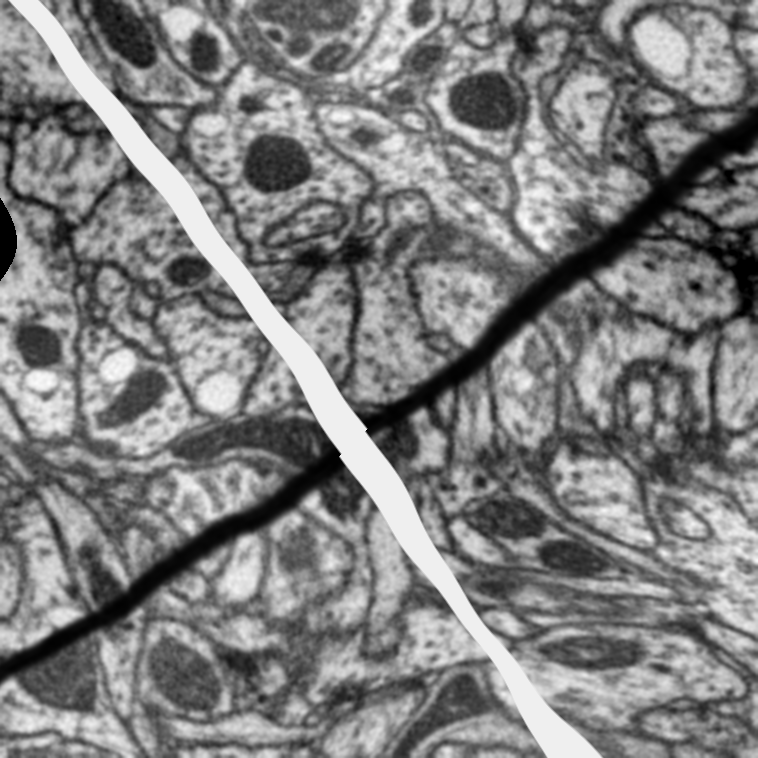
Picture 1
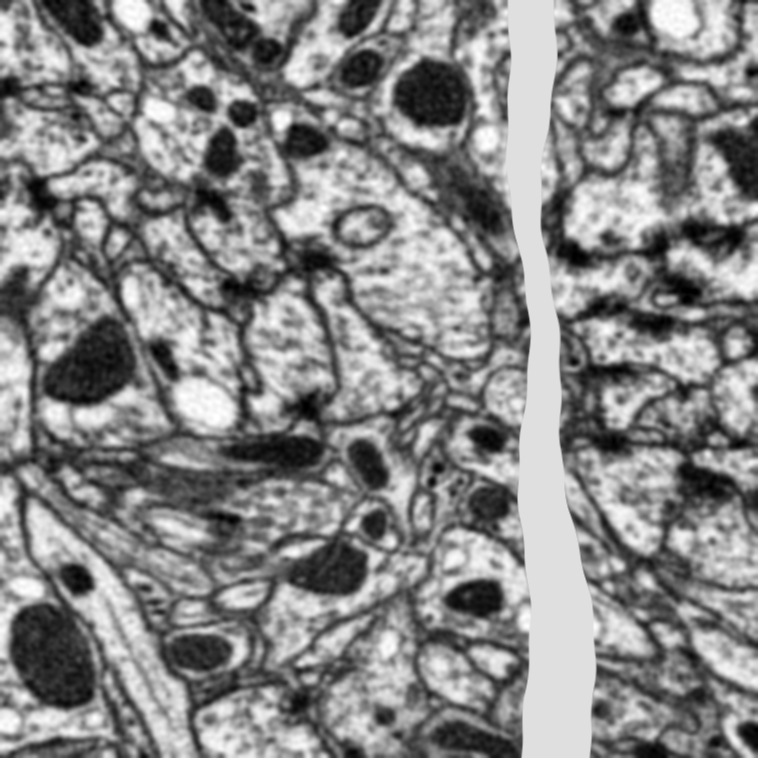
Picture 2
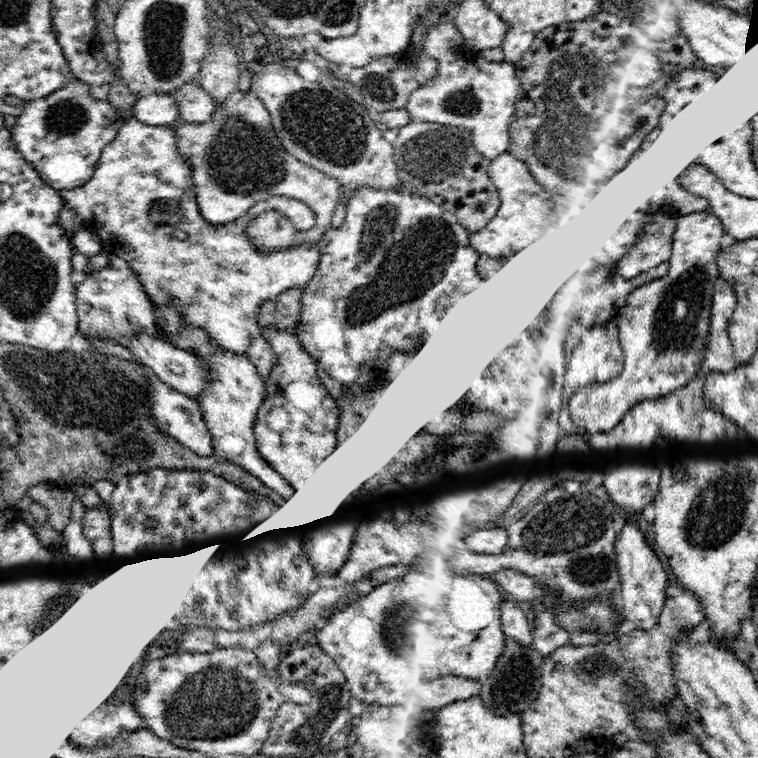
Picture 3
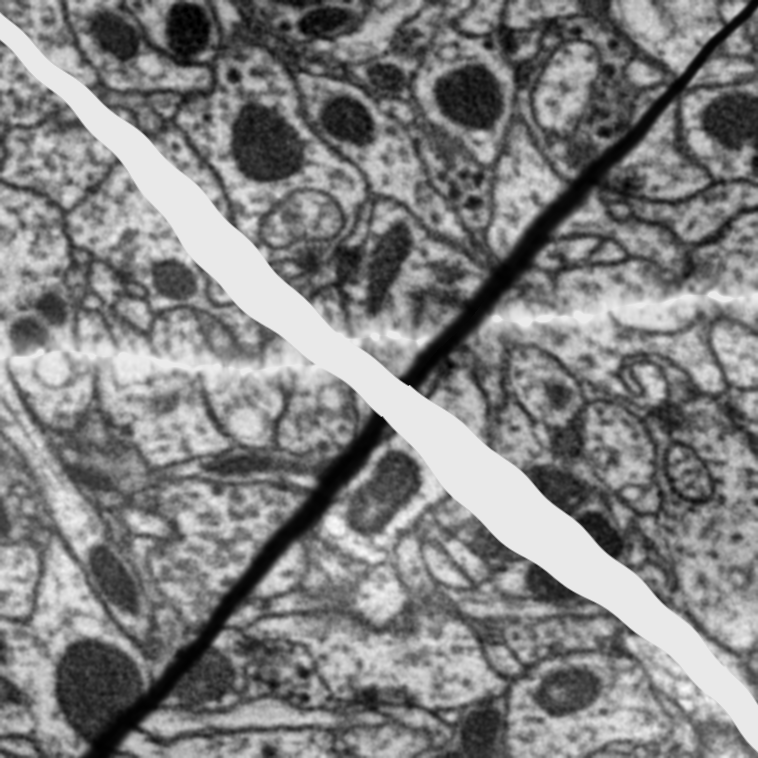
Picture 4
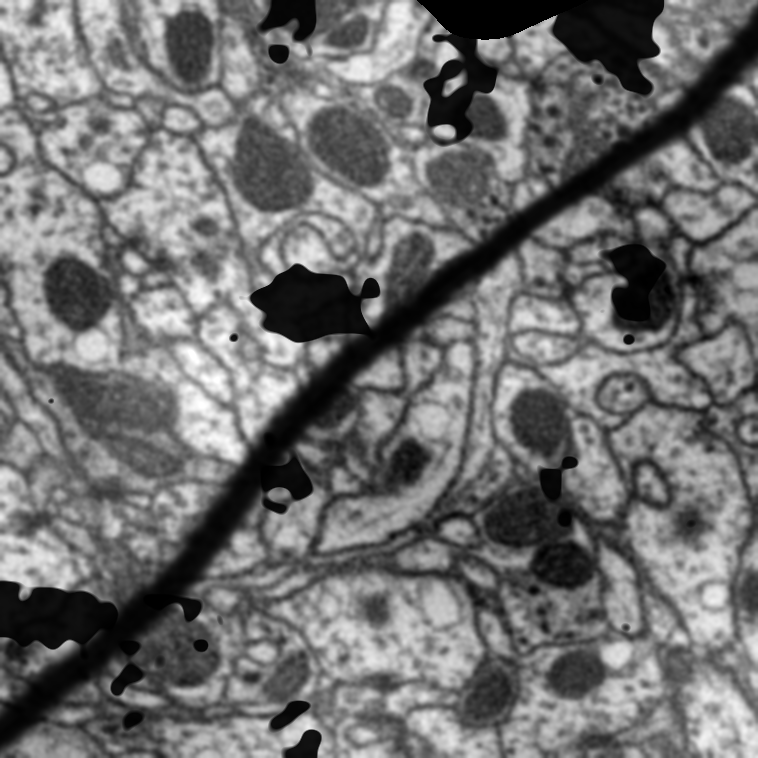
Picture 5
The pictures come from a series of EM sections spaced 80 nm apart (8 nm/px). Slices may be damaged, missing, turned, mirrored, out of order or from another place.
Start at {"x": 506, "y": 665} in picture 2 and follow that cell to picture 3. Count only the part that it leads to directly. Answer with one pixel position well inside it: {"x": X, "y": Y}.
{"x": 516, "y": 626}

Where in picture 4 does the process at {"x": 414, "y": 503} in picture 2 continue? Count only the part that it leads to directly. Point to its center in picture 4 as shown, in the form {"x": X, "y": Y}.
{"x": 442, "y": 567}

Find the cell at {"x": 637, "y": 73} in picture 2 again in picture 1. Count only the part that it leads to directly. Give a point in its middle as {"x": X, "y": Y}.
{"x": 657, "y": 103}

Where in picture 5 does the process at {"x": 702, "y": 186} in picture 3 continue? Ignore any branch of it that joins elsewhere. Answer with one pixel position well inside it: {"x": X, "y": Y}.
{"x": 697, "y": 216}

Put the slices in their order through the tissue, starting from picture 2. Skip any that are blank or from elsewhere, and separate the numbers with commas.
2, 1, 4, 5, 3

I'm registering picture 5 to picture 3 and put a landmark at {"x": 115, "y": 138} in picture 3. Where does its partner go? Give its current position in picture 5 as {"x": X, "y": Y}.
{"x": 149, "y": 147}

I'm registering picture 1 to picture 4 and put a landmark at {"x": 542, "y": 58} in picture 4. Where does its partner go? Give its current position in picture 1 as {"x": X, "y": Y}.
{"x": 560, "y": 73}

